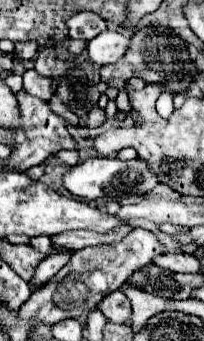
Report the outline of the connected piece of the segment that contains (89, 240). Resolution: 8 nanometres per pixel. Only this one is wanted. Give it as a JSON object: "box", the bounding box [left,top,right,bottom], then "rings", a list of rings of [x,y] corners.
{"box":[52,223,134,251],"rings":[[[126,223],[126,231],[114,231],[114,235],[102,235],[96,231],[66,231],[66,233],[58,233],[52,237],[52,249],[54,251],[80,251],[84,247],[92,247],[92,245],[106,245],[106,243],[116,243],[118,239],[124,239],[128,235],[128,231],[134,229],[132,225]]]}

